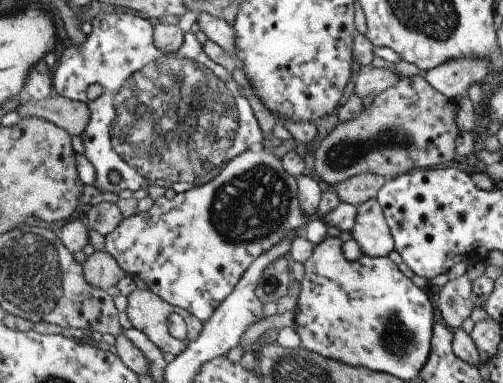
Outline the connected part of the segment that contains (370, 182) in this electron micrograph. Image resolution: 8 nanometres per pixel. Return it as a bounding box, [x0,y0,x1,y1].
[335,173,388,207]

